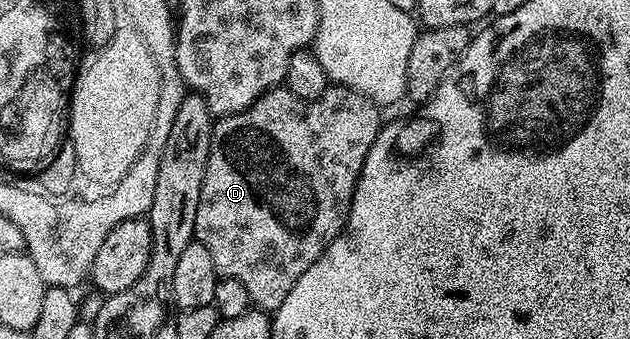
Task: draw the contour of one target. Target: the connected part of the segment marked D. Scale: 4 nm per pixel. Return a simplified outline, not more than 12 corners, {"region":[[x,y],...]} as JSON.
{"region":[[376,102],[213,123],[193,237],[275,312],[341,234]]}

